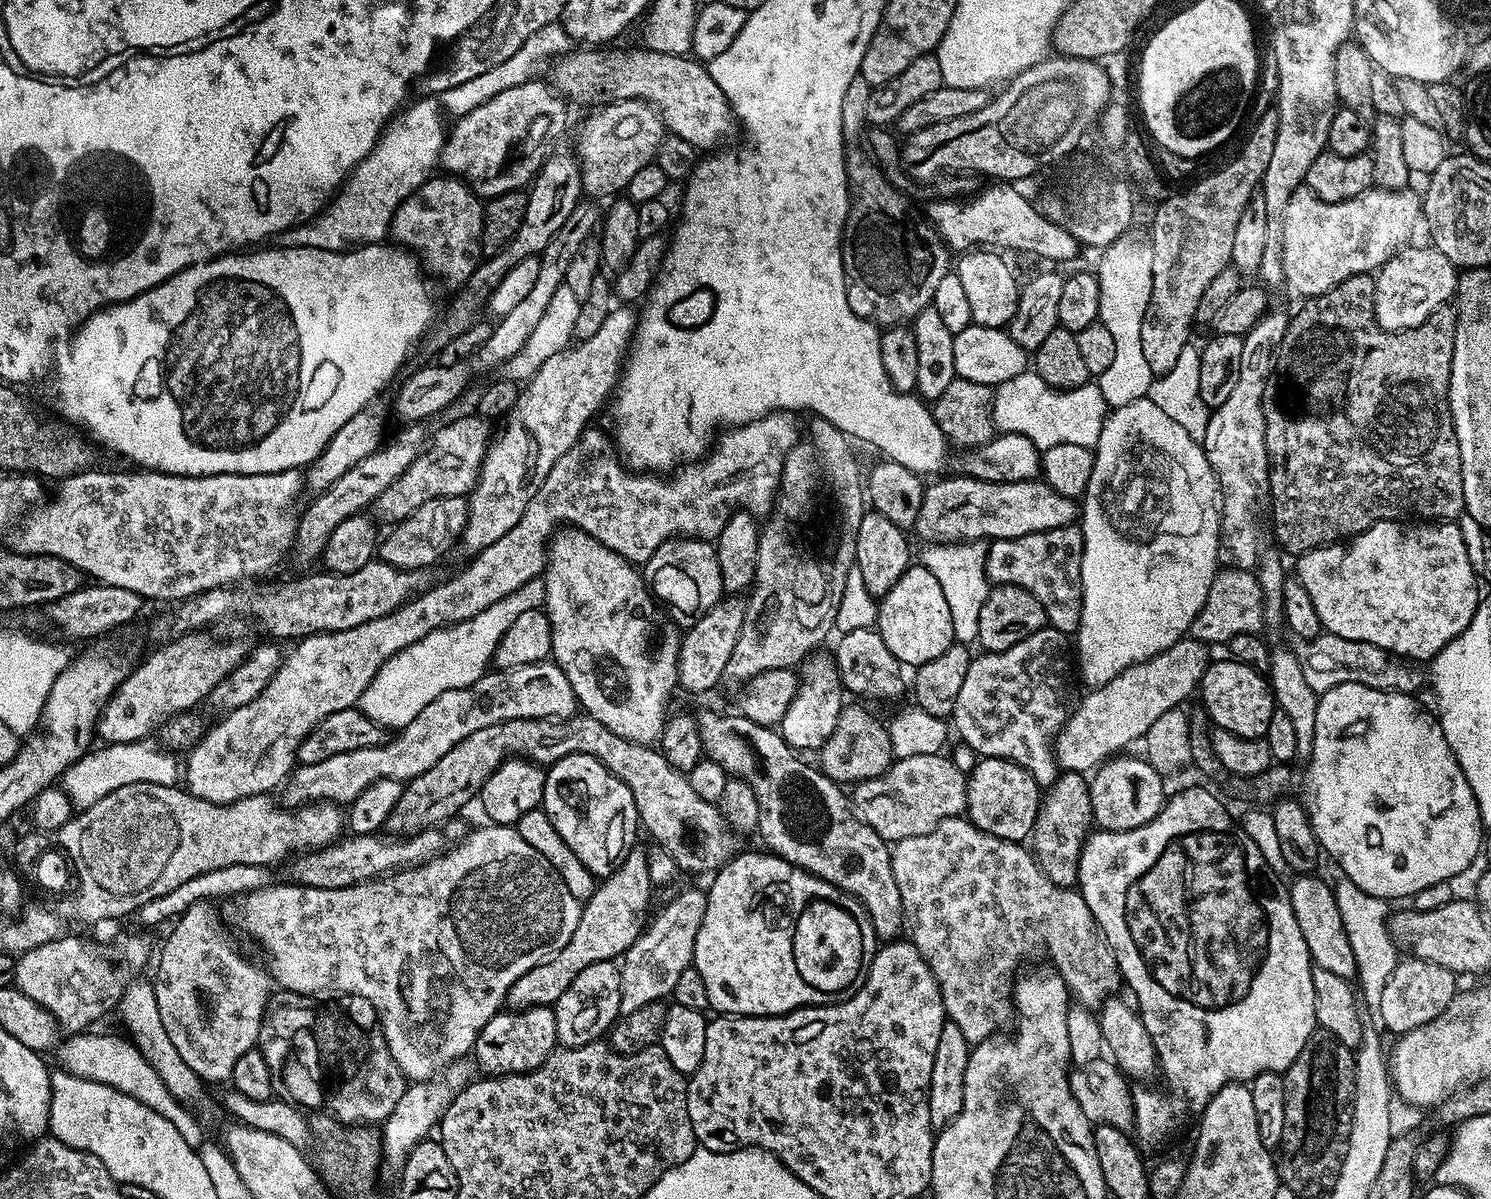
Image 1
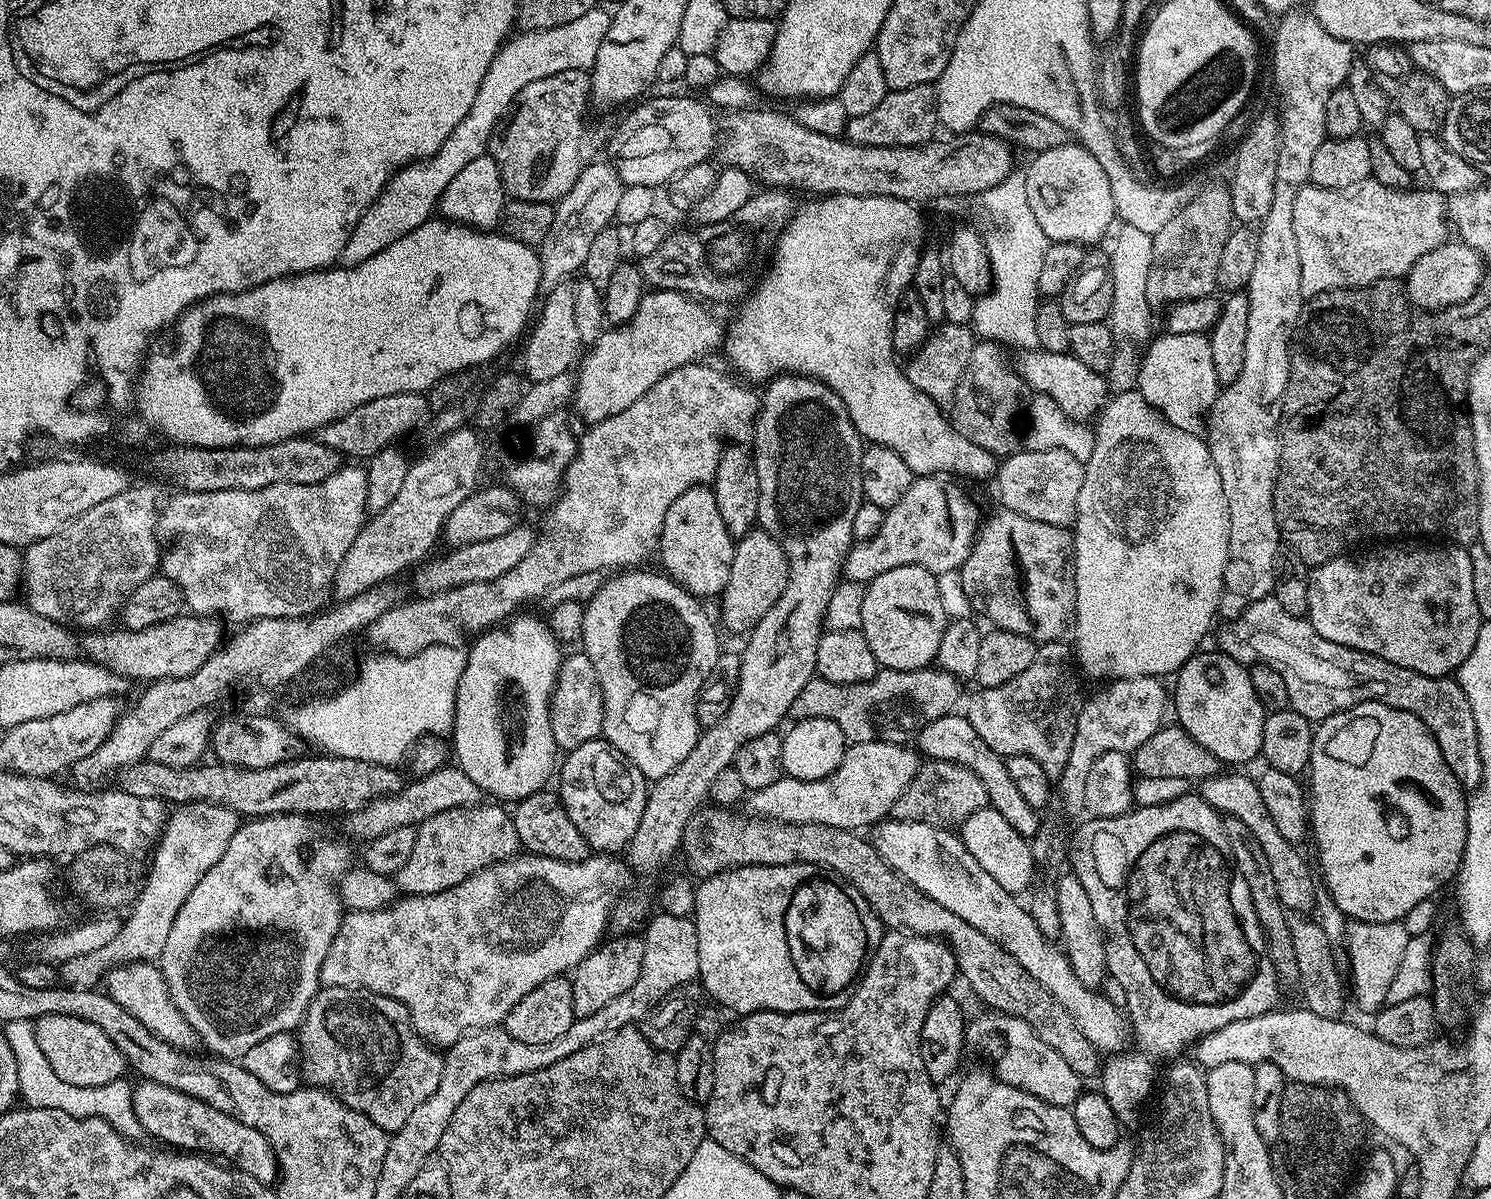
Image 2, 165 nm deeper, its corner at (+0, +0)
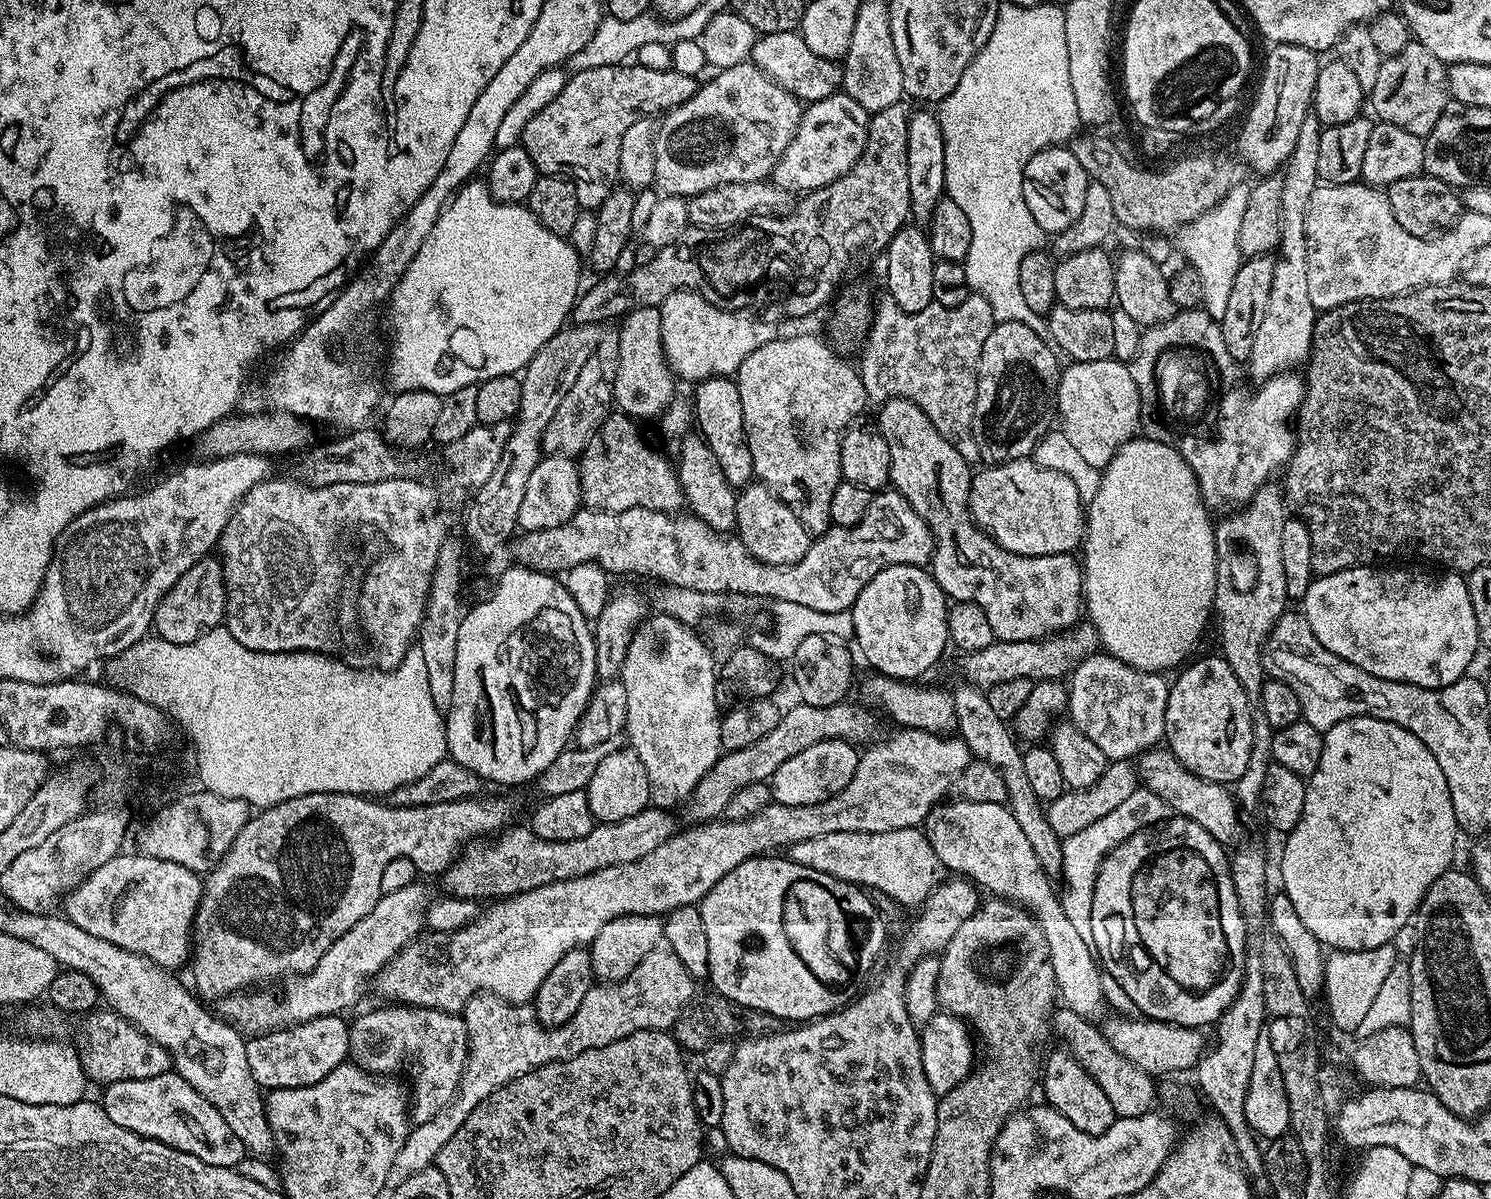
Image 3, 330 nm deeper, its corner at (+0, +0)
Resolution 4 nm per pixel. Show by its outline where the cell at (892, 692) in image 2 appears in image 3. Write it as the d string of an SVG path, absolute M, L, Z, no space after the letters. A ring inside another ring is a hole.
M1081 622L1075 628L1060 633L1059 636L1049 636L1047 640L1027 640L1026 642L997 640L995 644L986 646L986 650L970 652L963 657L963 679L971 684L973 688L979 688L981 690L993 688L1002 682L1014 682L1018 678L1024 678L1033 682L1044 680L1063 681L1086 657L1096 654L1100 647L1101 642L1096 633L1096 627L1090 622Z

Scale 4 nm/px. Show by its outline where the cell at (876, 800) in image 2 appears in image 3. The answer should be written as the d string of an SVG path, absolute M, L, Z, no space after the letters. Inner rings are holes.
M901 727L896 730L889 740L875 743L873 746L868 746L860 752L860 761L858 762L858 770L854 770L854 778L850 778L850 786L846 786L846 790L842 790L838 794L834 794L834 798L830 798L821 804L814 806L782 806L778 803L771 803L766 810L762 810L762 814L758 814L749 820L730 820L727 818L717 818L711 822L700 822L686 832L681 831L675 836L671 836L666 842L662 842L662 846L658 846L658 850L654 850L654 854L646 854L646 858L638 858L638 862L626 862L625 864L615 864L614 866L606 866L606 870L598 870L594 874L586 874L582 878L570 878L569 880L555 880L552 884L546 886L538 886L538 890L526 890L517 896L509 896L503 900L495 901L491 905L492 908L488 913L480 914L475 920L472 920L468 925L456 932L435 932L425 931L423 934L416 937L411 944L407 944L395 958L390 961L374 978L374 985L384 996L389 996L389 1001L399 1002L404 1006L415 1006L418 1008L437 1008L443 1012L463 1013L466 1002L474 994L479 992L493 992L498 998L502 998L511 1004L527 1004L535 997L537 990L542 986L542 982L546 978L546 974L550 974L550 970L554 970L554 966L558 966L558 962L562 959L562 954L566 954L570 950L581 946L591 945L592 940L598 934L598 930L602 930L602 926L606 926L606 922L610 922L619 916L658 916L663 917L665 914L673 912L678 906L690 906L691 904L699 905L704 899L704 895L714 887L726 874L730 874L730 870L734 870L734 866L738 866L742 862L751 860L752 857L761 854L771 853L773 850L784 850L789 845L804 842L807 839L817 838L818 835L835 834L838 831L846 832L885 832L886 830L902 830L903 828L920 828L923 825L927 815L930 814L933 807L940 804L945 799L947 792L953 791L956 779L962 770L966 770L966 766L970 762L970 753L966 742L957 738L955 735L936 735L927 733L926 730L910 729Z

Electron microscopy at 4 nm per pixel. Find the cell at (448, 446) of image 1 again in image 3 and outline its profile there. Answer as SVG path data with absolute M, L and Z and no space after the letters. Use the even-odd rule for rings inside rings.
M612 410L603 424L589 440L589 444L578 456L580 469L580 499L589 509L597 512L621 512L631 508L645 508L654 512L679 513L685 507L684 488L680 485L677 469L660 452L655 452L640 437L637 421L625 412Z

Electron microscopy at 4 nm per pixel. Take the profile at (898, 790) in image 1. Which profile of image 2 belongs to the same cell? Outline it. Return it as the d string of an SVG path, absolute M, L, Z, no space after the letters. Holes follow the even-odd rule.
M925 759L910 786L906 786L906 790L898 798L894 816L897 820L926 822L936 824L939 828L951 829L953 826L960 826L975 811L986 807L989 807L986 788L973 770L954 762Z

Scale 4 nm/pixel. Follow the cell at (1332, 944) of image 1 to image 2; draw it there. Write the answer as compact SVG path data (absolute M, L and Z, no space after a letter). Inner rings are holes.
M1236 770L1229 772L1232 772L1229 776L1221 774L1199 781L1198 795L1215 812L1238 818L1250 830L1250 834L1258 838L1258 846L1262 846L1263 852L1266 853L1266 862L1270 862L1270 874L1274 874L1274 882L1278 886L1278 898L1284 909L1292 914L1311 913L1318 891L1318 880L1314 875L1313 865L1312 868L1308 865L1307 858L1300 853L1301 849L1297 845L1286 842L1286 838L1282 838L1282 833L1276 829L1265 804L1262 803L1262 794L1258 794L1256 780L1253 777L1239 776L1236 773L1239 771Z

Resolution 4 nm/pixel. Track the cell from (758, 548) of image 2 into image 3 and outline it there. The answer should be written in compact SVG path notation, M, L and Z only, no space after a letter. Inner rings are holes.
M753 482L739 489L736 497L736 527L740 539L754 558L774 566L796 564L806 554L813 537L808 527L798 522L798 514L790 510L765 484Z

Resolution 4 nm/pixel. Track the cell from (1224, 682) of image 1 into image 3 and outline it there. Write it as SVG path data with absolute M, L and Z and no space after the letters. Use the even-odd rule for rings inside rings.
M1215 655L1204 656L1201 660L1193 659L1187 666L1179 669L1180 677L1176 681L1174 679L1171 681L1169 700L1166 702L1164 735L1168 751L1173 752L1178 758L1178 762L1182 766L1186 766L1186 770L1198 774L1198 778L1203 780L1232 786L1235 785L1238 778L1242 778L1242 774L1250 762L1254 708L1253 705L1248 705L1251 704L1250 698L1246 694L1246 690L1242 690L1242 682L1238 682L1238 678L1234 678L1232 667L1227 664L1223 655Z

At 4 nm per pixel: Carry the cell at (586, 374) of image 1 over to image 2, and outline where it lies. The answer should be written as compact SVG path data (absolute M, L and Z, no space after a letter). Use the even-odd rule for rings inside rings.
M665 288L645 291L634 318L630 318L626 324L609 327L583 353L582 363L579 365L580 374L575 377L574 405L576 404L577 414L588 420L589 425L610 418L621 410L626 410L626 406L638 402L638 398L642 398L642 394L646 394L646 390L650 390L650 386L654 386L658 378L666 378L670 370L703 361L715 348L717 351L726 339L726 328L703 307L707 308L699 299L689 298L683 292Z

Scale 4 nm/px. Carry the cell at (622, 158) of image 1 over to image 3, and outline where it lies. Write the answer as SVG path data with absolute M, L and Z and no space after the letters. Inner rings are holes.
M745 62L722 68L715 75L713 80L705 84L703 81L686 103L677 104L663 113L659 121L654 142L654 184L663 195L687 198L702 194L702 190L714 190L723 184L767 181L786 146L790 146L794 134L800 128L801 101L775 84L766 74L762 74L756 64Z

